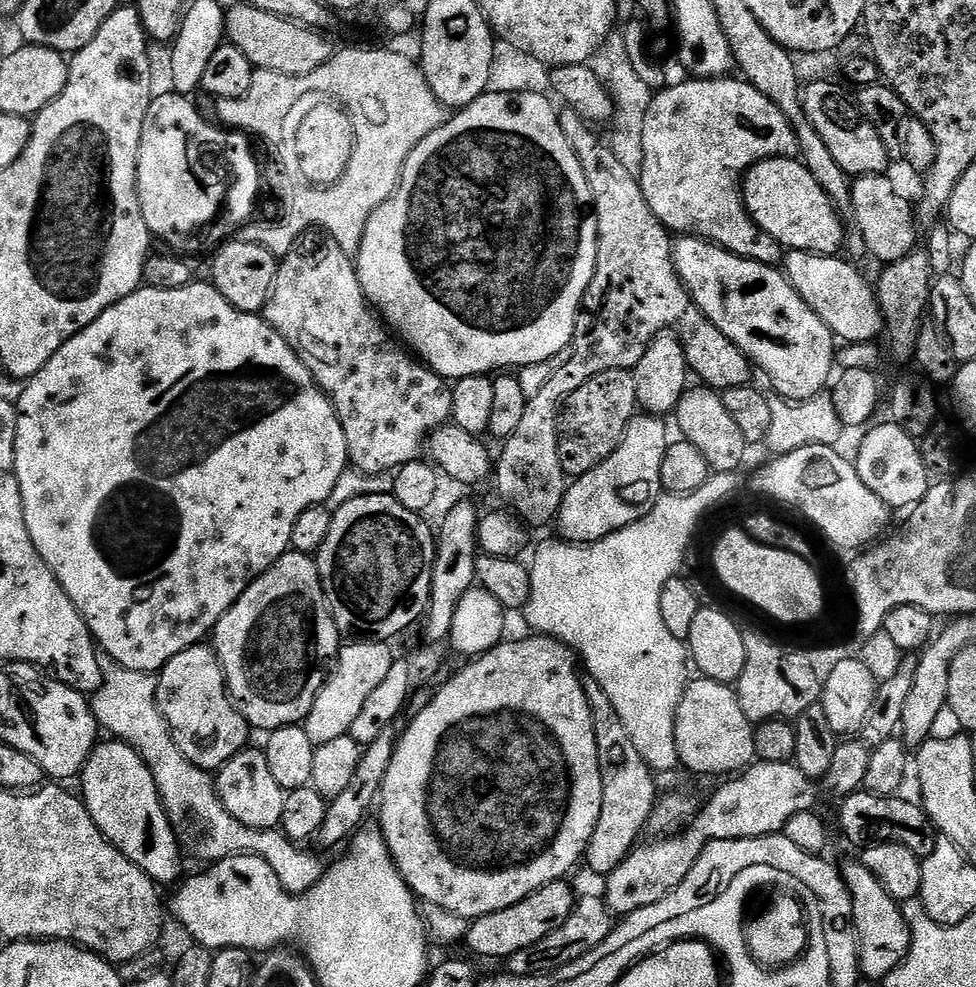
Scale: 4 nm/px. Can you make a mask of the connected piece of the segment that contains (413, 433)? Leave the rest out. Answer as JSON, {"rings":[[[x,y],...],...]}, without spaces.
{"rings":[[[305,235],[283,256],[262,315],[270,327],[292,347],[294,354],[298,354],[306,370],[310,370],[316,379],[316,385],[327,394],[328,401],[338,414],[338,422],[342,422],[348,459],[355,471],[378,474],[413,463],[419,457],[416,456],[419,452],[421,455],[428,433],[449,423],[452,415],[449,381],[433,372],[415,355],[409,354],[393,339],[389,329],[381,323],[364,297],[353,257],[348,256],[330,235]]]}

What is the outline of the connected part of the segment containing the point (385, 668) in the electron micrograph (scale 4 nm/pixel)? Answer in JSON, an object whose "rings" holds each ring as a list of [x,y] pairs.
{"rings":[[[357,640],[341,647],[335,657],[336,669],[327,673],[323,686],[310,706],[310,714],[302,722],[312,744],[325,744],[348,735],[351,724],[358,719],[370,694],[386,679],[394,659],[393,645],[382,640]]]}

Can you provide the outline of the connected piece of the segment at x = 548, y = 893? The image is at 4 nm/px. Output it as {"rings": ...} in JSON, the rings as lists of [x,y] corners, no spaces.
{"rings":[[[561,878],[542,886],[534,894],[522,898],[522,902],[514,902],[514,906],[506,906],[506,910],[494,910],[494,914],[486,914],[482,918],[471,921],[468,925],[466,945],[476,956],[485,956],[488,960],[507,961],[509,956],[518,954],[518,950],[526,950],[534,946],[534,942],[542,942],[550,930],[558,930],[566,918],[574,910],[578,896],[572,893],[567,879]]]}

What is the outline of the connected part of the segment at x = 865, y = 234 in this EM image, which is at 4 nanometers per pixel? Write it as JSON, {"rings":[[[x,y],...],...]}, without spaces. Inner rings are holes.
{"rings":[[[887,175],[858,176],[851,181],[852,207],[850,215],[856,219],[855,231],[864,240],[867,255],[881,260],[881,265],[887,266],[906,258],[917,247],[914,212],[908,208],[908,200],[896,193],[894,185],[888,181]]]}

